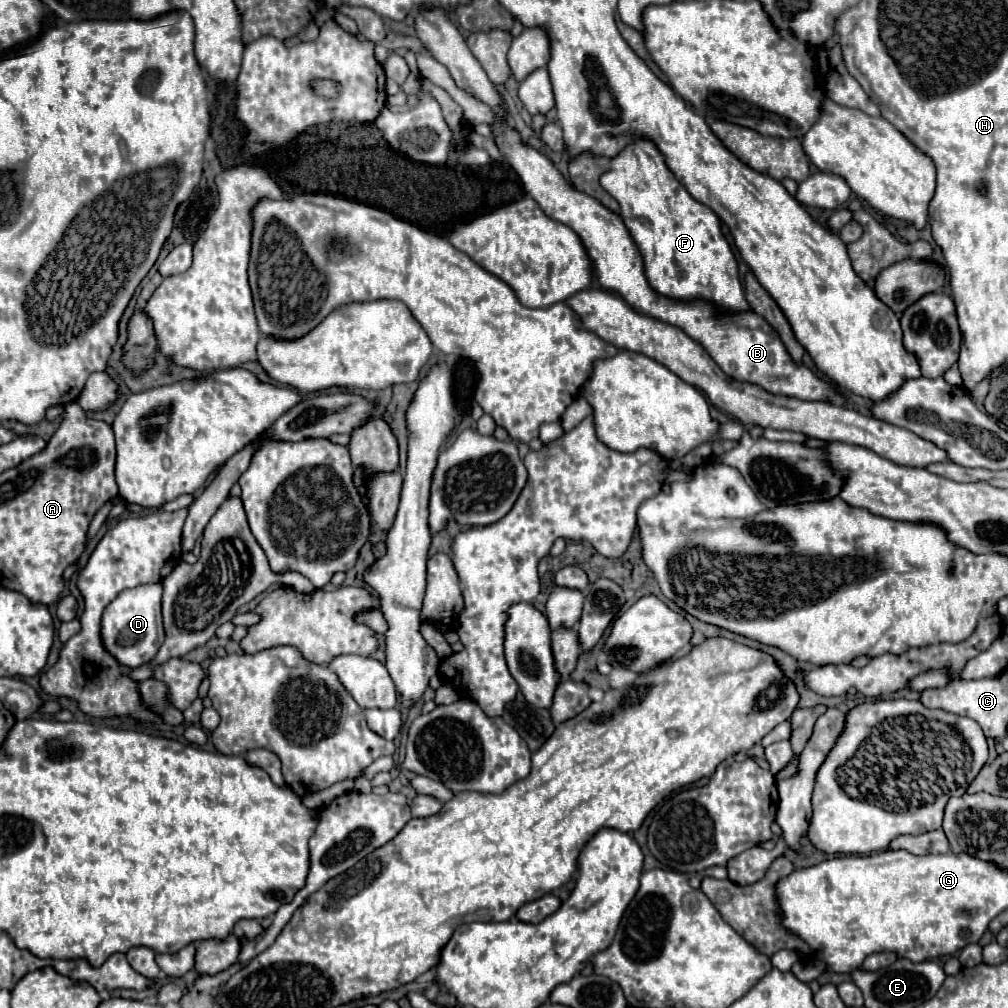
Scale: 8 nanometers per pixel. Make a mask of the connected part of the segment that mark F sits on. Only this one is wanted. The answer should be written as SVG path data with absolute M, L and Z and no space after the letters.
M647 135L633 137L631 143L627 143L619 153L615 153L609 159L609 167L607 171L603 171L599 181L603 189L611 197L617 199L621 207L619 215L621 219L625 219L623 223L627 225L631 237L635 239L643 255L645 277L657 293L673 297L673 299L707 299L719 305L721 311L747 311L749 309L743 289L741 289L737 261L733 257L729 243L725 241L721 233L717 215L707 205L695 201L687 193L687 189L673 177L671 169L667 167L663 159L663 153L659 151L657 143L651 137Z

